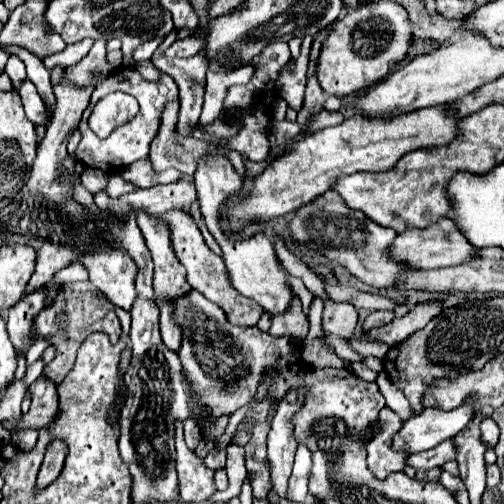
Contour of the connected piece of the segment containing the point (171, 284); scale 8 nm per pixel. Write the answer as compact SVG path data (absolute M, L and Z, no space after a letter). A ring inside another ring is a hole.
M136 212L138 226L146 238L146 246L154 260L154 292L158 298L172 300L190 290L186 282L184 266L172 252L172 238L168 236L168 224L160 224L160 218Z

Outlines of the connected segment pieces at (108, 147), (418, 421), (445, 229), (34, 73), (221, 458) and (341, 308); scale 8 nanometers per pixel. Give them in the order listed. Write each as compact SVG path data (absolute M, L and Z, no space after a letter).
M118 68L104 84L100 84L100 86L92 92L90 104L96 104L96 102L102 98L102 94L118 92L118 90L132 94L132 96L138 100L138 104L140 104L138 114L136 114L128 124L116 128L108 138L102 140L102 138L98 138L98 136L88 128L88 124L86 124L88 114L90 114L90 106L88 106L88 108L84 110L82 122L80 122L80 126L78 126L78 130L82 132L82 140L80 140L78 148L76 148L76 156L86 164L86 167L101 168L108 175L110 175L110 172L115 170L115 168L122 170L124 166L128 166L128 164L132 164L132 162L136 162L136 160L148 158L150 142L156 138L156 132L160 130L160 116L162 116L166 104L172 102L172 100L178 100L176 82L174 82L168 74L164 74L158 82L148 82L148 80L144 80L134 68Z
M464 400L464 404L452 412L426 408L420 416L404 422L400 432L394 436L394 448L408 454L434 448L436 444L456 436L456 432L462 432L472 422L472 412L476 412L472 400Z
M444 218L436 224L430 224L428 228L410 228L404 234L398 234L398 238L392 244L392 256L400 262L406 262L412 268L444 268L444 266L456 266L456 264L464 264L464 260L468 260L468 256L472 256L472 252L480 252L480 248L476 248L474 244L468 244L468 240L464 240L464 234L460 232L460 228L456 228L456 220L452 218Z
M5 46L2 47L2 50L10 52L10 54L16 54L22 59L26 66L27 78L35 84L42 100L48 104L50 112L54 112L56 110L56 96L54 96L51 85L51 72L44 67L42 60L19 46Z
M214 448L210 450L210 454L204 458L204 464L212 470L218 470L218 468L224 468L224 462L226 462L226 452L220 448Z
M334 300L324 302L322 326L325 332L349 339L354 336L356 322L358 322L358 312L352 304L342 304Z

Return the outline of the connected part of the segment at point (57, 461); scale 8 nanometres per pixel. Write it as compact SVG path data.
M62 440L50 442L50 446L46 448L46 454L44 454L44 462L40 466L40 472L38 472L38 486L40 488L46 488L48 484L52 484L60 476L66 452L68 450Z

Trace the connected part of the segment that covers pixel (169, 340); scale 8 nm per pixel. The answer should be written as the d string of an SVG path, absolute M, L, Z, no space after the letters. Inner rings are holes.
M168 304L160 306L160 333L164 344L170 350L178 350L180 348L180 328L174 324Z

